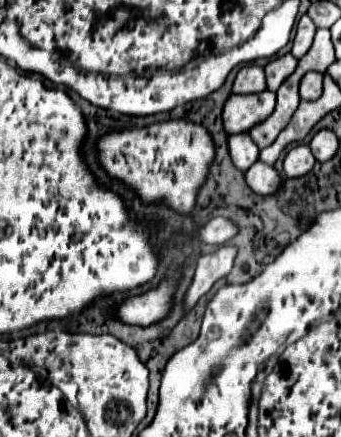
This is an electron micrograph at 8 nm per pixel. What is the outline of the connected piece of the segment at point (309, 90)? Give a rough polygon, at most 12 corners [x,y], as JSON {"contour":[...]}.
{"contour":[[311,71],[301,79],[303,101],[315,101],[323,93],[323,75]]}

